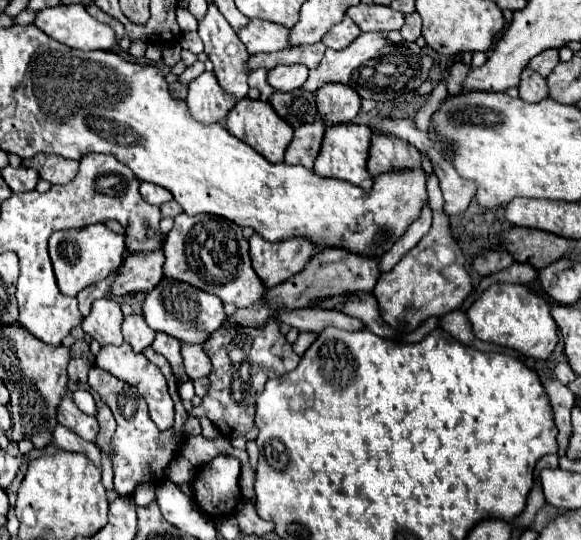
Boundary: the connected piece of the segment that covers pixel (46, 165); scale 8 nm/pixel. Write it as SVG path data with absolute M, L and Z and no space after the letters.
M35 154L33 158L23 160L23 164L35 168L41 178L51 184L67 184L75 178L79 168L77 160L67 160L59 154Z

